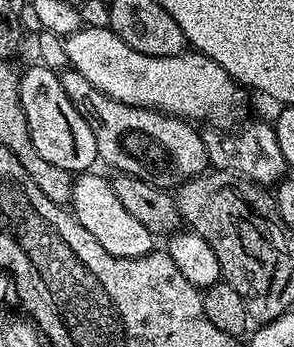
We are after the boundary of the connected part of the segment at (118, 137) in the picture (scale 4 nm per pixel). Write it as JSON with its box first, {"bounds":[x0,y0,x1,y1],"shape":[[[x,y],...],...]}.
{"bounds":[59,67,208,191],"shape":[[[67,67],[64,70],[59,73],[61,87],[65,87],[65,95],[69,95],[73,107],[77,107],[89,123],[93,139],[97,139],[99,161],[112,165],[115,173],[127,173],[158,189],[171,191],[208,168],[203,133],[195,130],[198,128],[192,122],[160,113],[158,109],[121,103],[97,91],[97,87],[75,69]]]}

